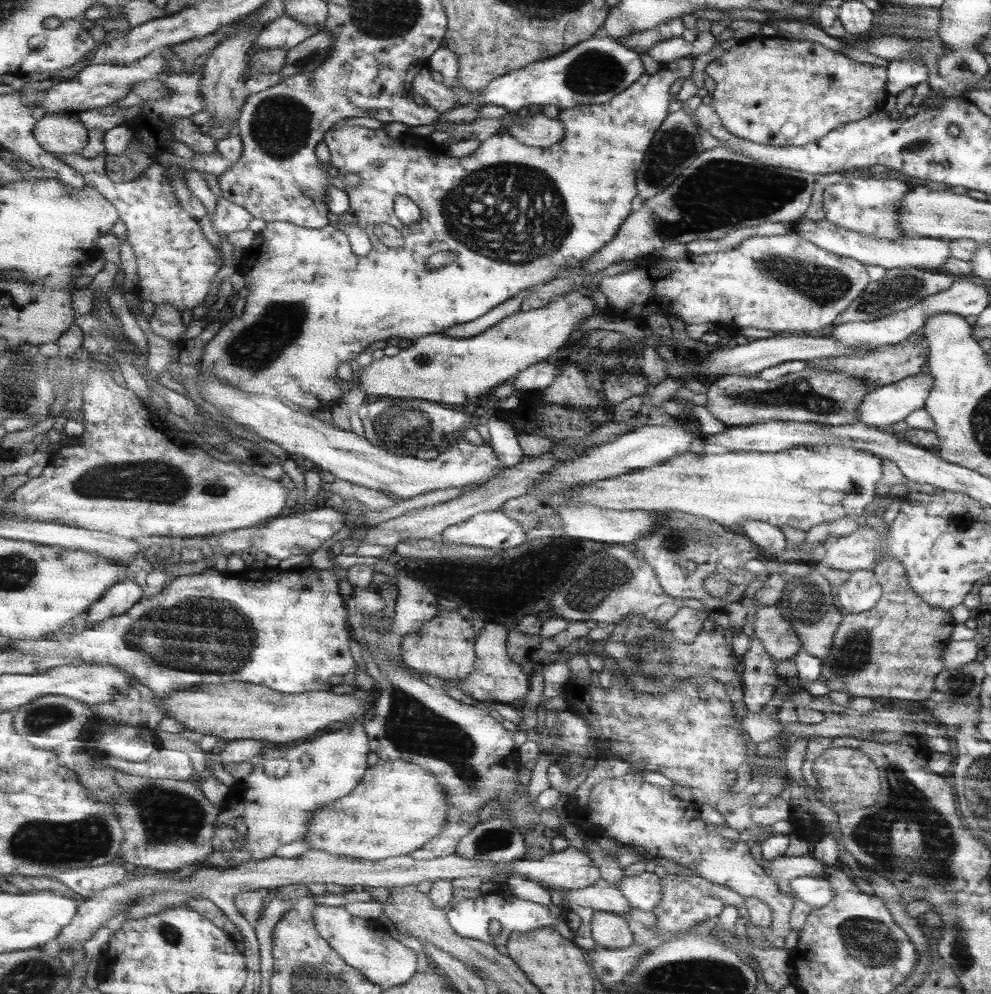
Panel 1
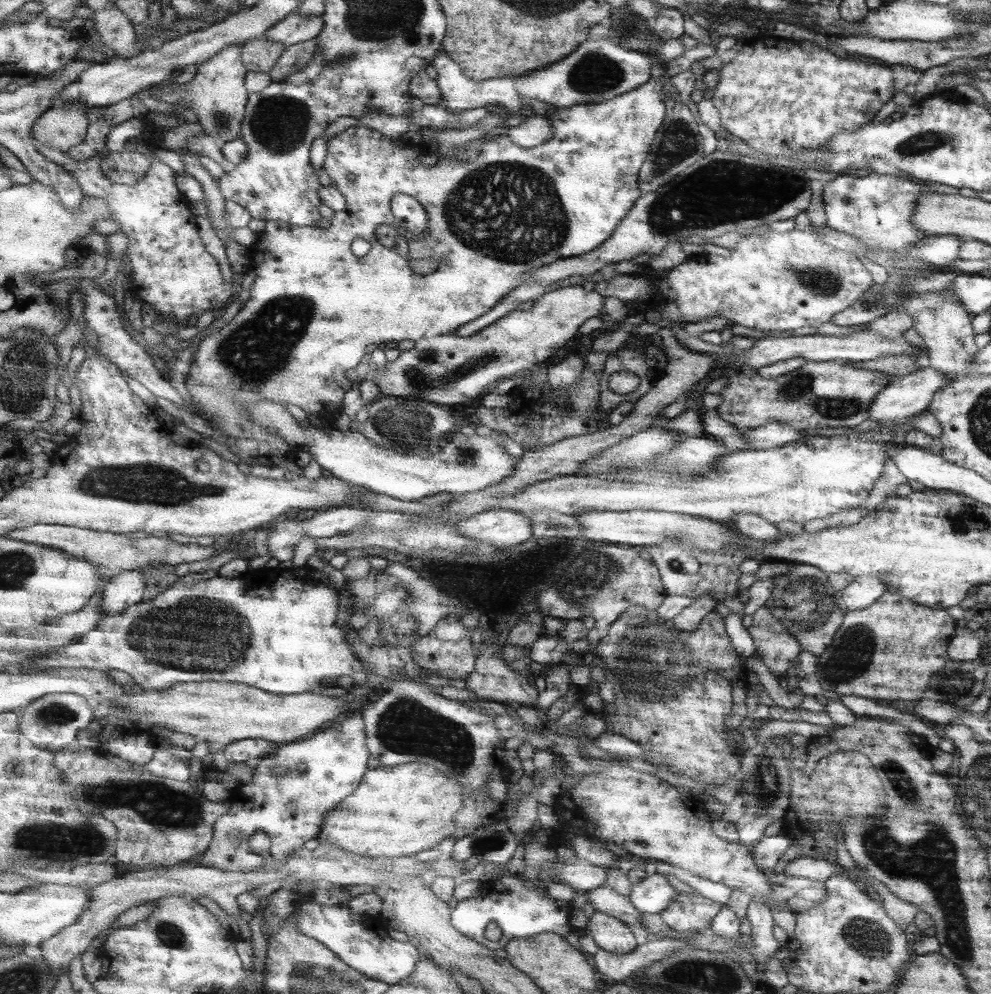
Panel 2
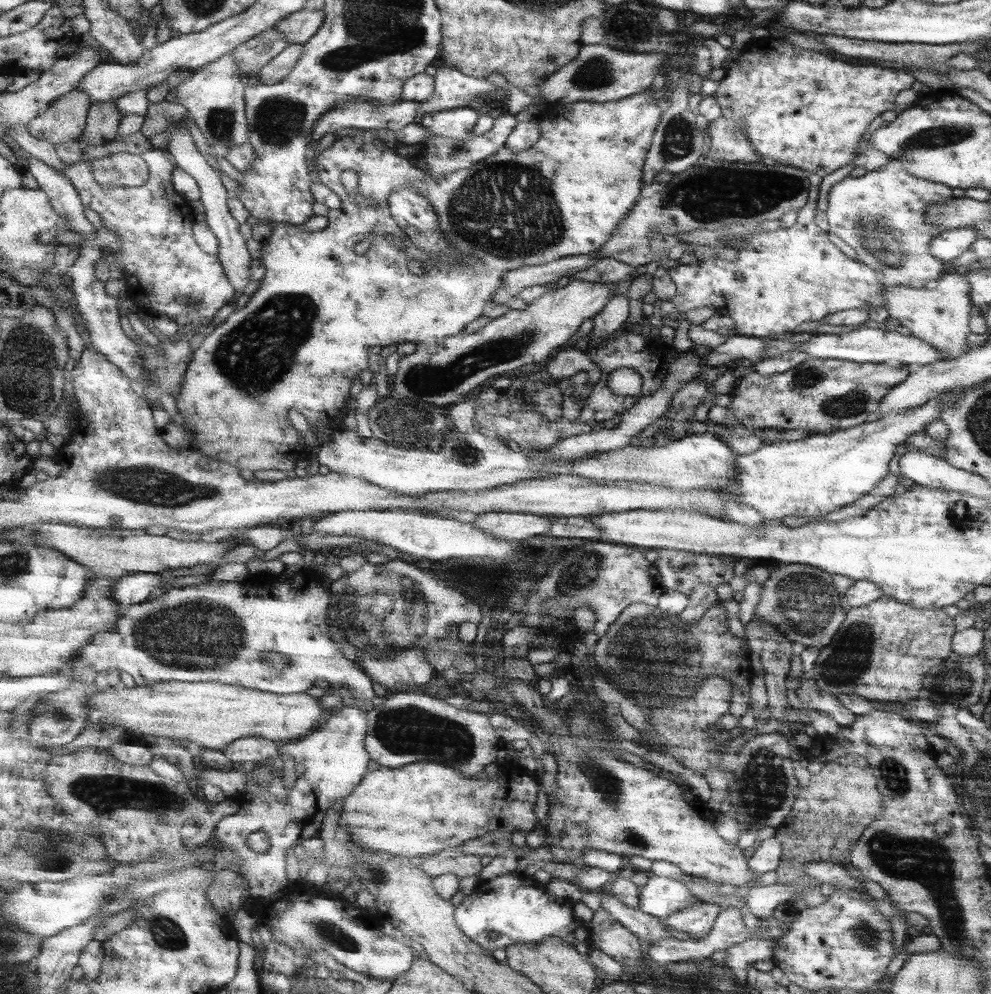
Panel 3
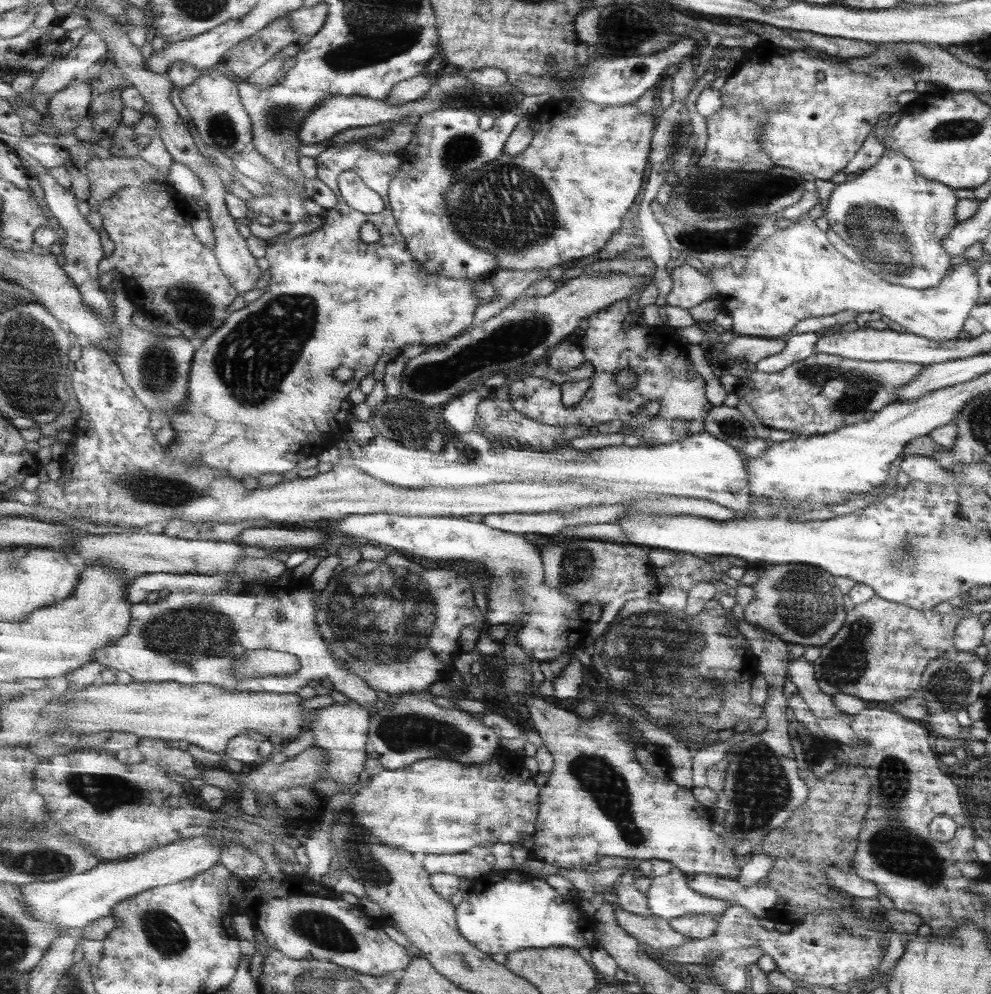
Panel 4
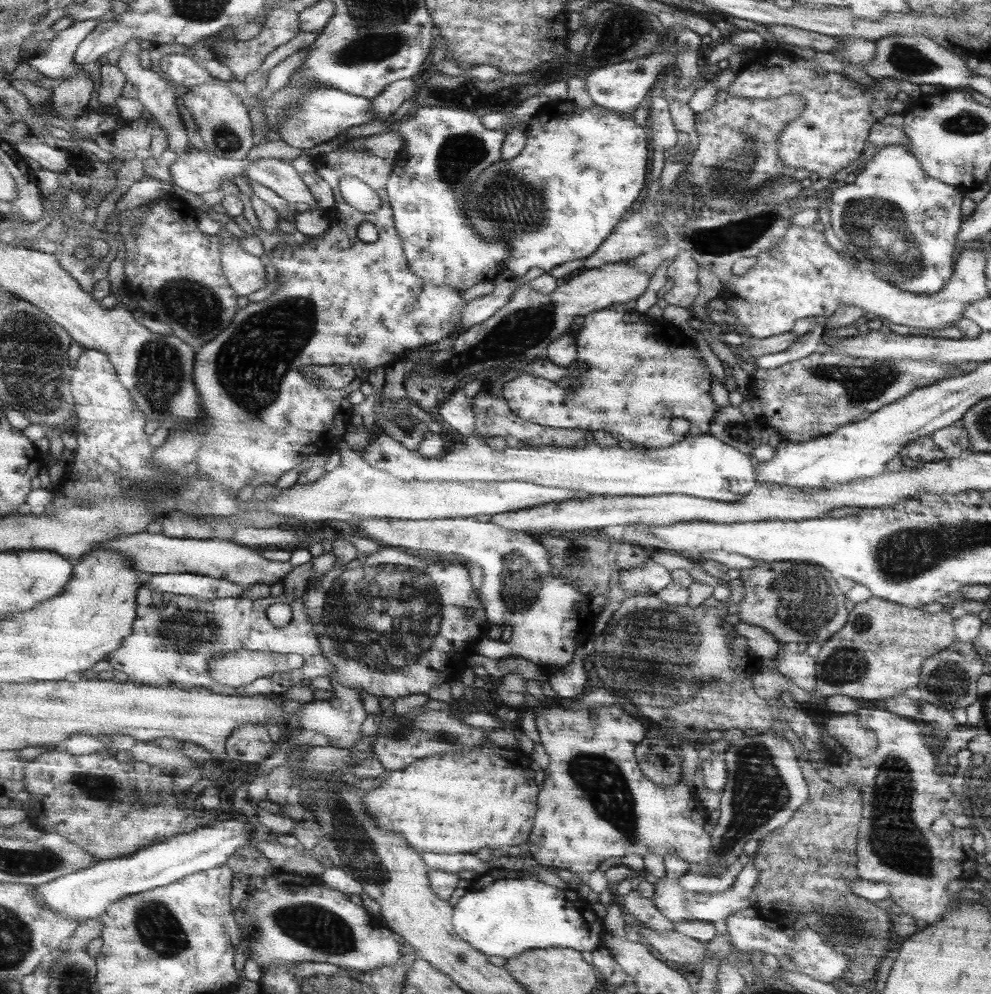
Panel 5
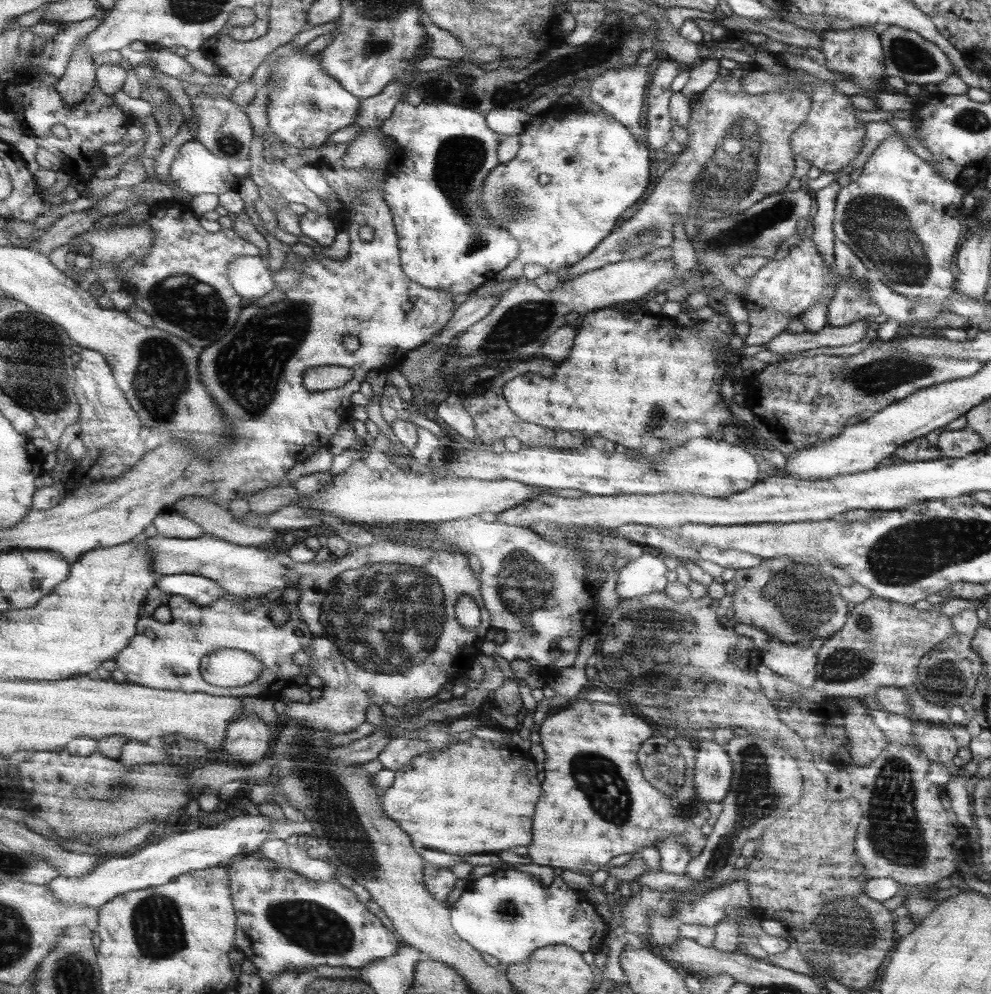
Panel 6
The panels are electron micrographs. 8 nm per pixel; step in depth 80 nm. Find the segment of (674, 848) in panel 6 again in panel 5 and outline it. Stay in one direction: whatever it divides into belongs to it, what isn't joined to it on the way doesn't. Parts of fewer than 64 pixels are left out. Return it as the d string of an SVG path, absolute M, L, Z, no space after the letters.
M675 853L666 854L664 857L668 875L661 879L658 884L655 884L656 896L654 896L653 902L674 923L699 920L701 922L719 925L722 920L727 920L732 914L754 906L754 902L750 899L750 894L752 894L752 890L754 890L758 881L759 869L751 860L740 871L730 891L711 894L708 892L689 892L688 890L683 890L678 880L679 877L688 873L690 864L687 860Z

